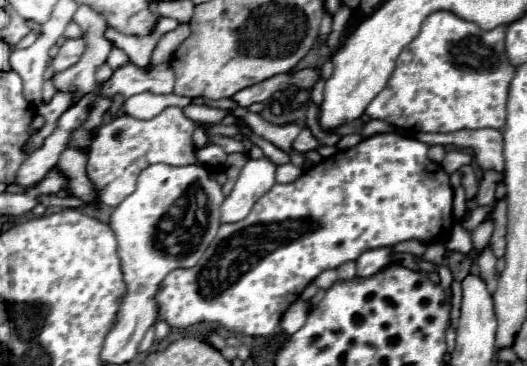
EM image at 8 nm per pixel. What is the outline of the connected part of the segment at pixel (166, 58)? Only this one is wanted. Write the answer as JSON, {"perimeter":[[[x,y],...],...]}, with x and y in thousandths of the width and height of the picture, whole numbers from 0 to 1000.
{"perimeter":[[[343,63],[332,85],[313,90],[313,96],[302,107],[302,117],[298,117],[294,139],[290,139],[290,178],[321,172],[324,156],[328,156],[328,145],[332,145],[332,134],[336,134],[359,96],[362,96],[362,74],[359,74],[355,63]]]}

